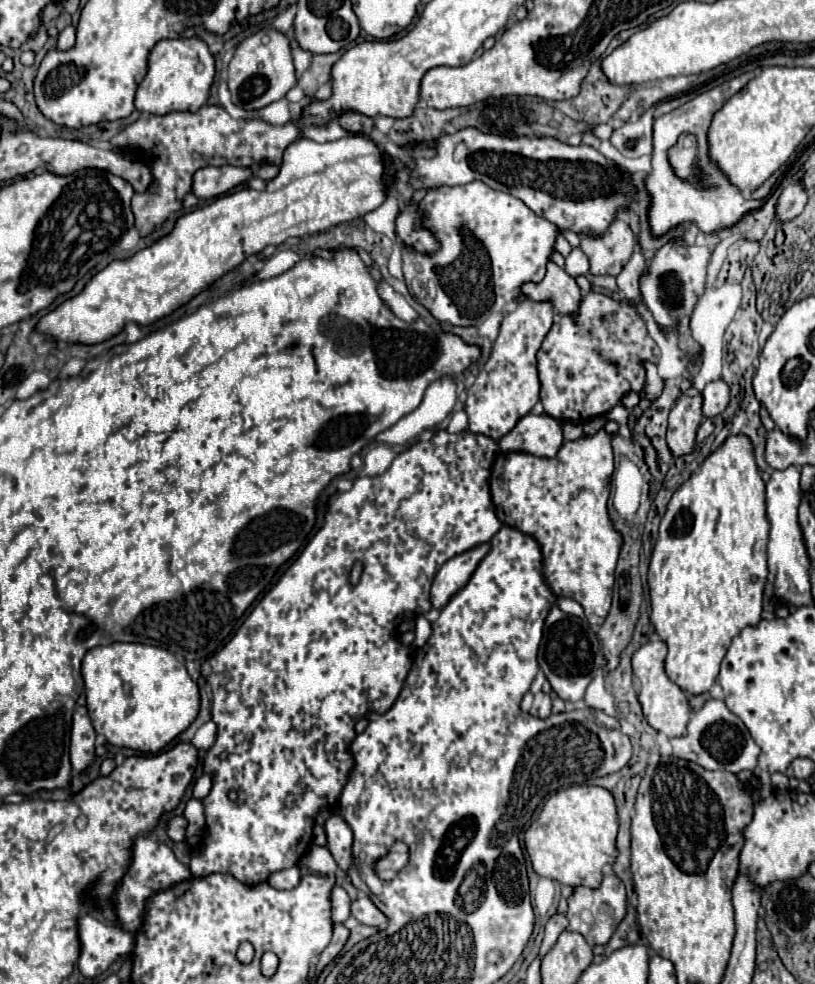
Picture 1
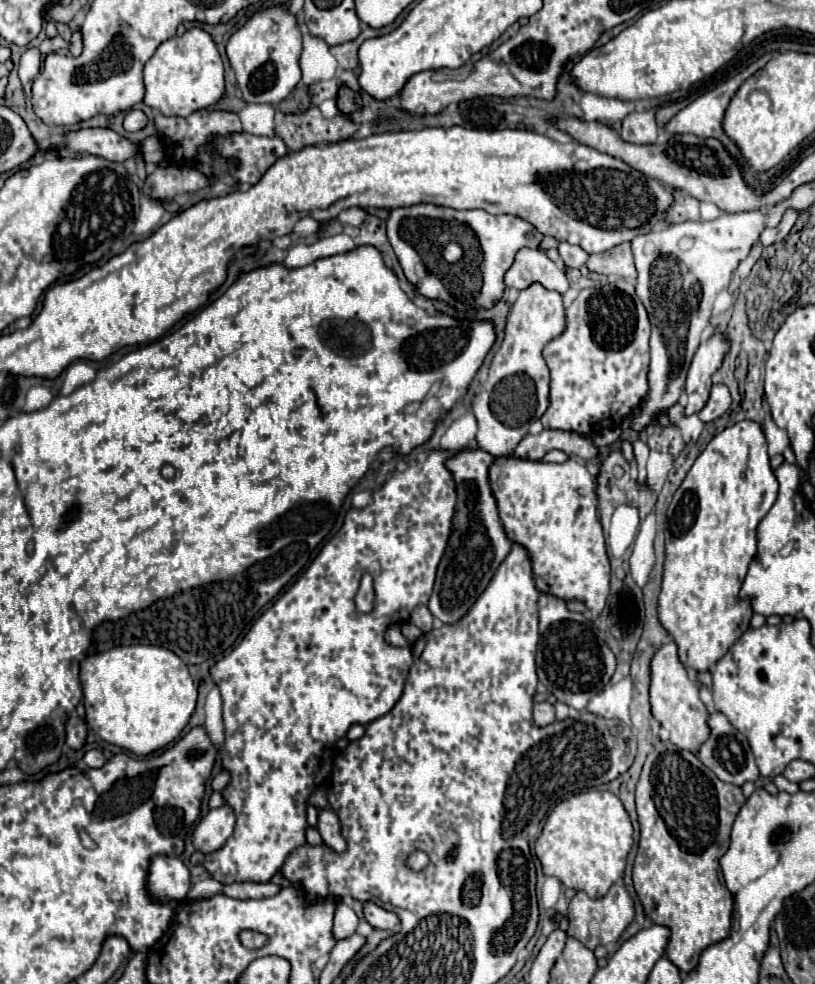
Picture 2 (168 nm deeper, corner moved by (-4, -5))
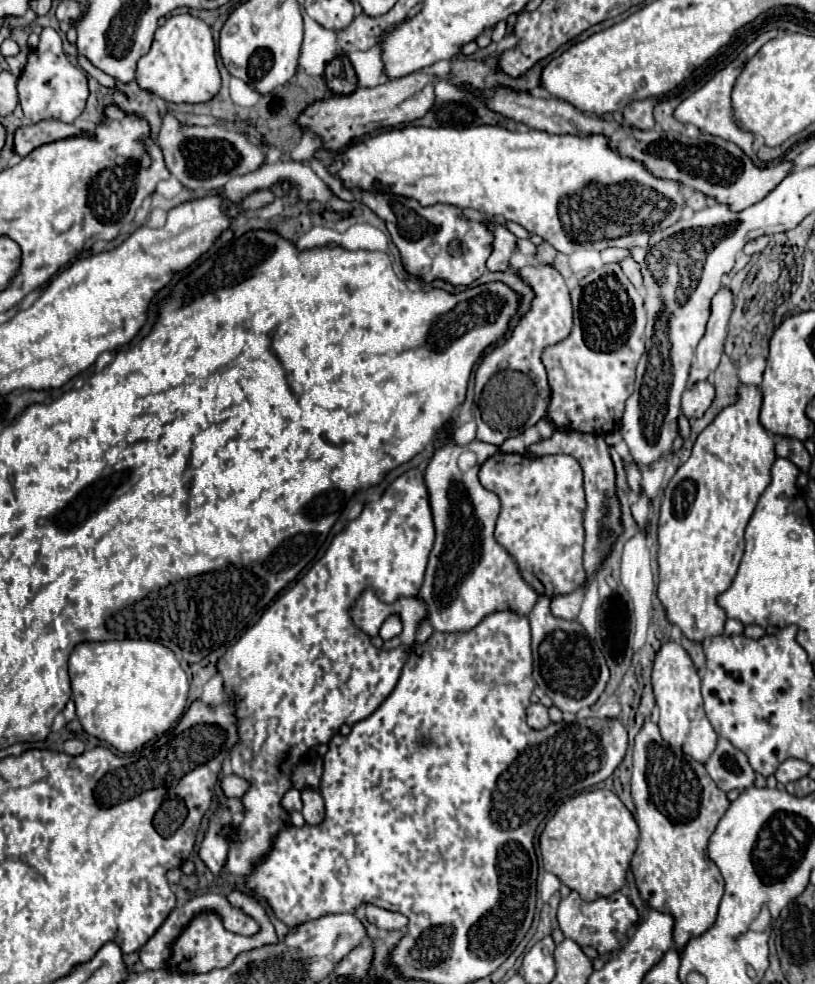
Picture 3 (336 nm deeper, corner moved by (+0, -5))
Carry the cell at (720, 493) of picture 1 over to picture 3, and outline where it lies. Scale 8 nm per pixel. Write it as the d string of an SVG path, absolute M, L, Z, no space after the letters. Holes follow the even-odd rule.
M753 385L739 387L739 401L725 407L715 421L701 431L693 445L693 453L683 463L673 479L665 487L659 517L659 587L657 595L665 607L667 621L677 625L691 641L703 643L709 637L717 637L725 631L727 613L717 605L717 597L729 589L741 563L745 541L745 525L753 515L753 509L761 493L769 487L769 465L773 465L775 443L759 423L761 395Z

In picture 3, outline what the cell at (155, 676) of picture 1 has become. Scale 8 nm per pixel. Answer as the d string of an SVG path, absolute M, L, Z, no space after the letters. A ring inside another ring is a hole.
M105 641L105 643L79 643L69 657L69 675L73 701L77 705L77 719L83 729L113 745L121 753L133 753L155 737L161 737L175 721L181 719L187 705L189 681L181 669L175 653L153 641Z

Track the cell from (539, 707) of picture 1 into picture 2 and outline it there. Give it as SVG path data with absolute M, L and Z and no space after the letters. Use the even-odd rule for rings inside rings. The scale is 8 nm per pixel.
M547 701L543 703L535 703L533 705L533 721L537 727L545 727L551 725L555 721L555 707Z

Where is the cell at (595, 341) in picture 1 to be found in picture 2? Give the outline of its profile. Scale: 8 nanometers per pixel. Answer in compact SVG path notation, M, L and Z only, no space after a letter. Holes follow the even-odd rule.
M603 281L597 287L583 289L567 309L567 329L543 349L545 363L551 371L551 403L541 417L545 429L575 431L579 435L597 435L605 427L619 427L627 415L645 399L649 385L645 381L649 369L649 317L635 295L635 287L625 281Z

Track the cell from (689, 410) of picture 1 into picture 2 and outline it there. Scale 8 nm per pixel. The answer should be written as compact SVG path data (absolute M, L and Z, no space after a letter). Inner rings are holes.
M717 331L711 333L709 339L705 339L699 345L687 373L687 385L685 385L687 415L699 413L701 405L705 405L705 401L709 399L711 377L721 367L721 361L727 351L729 351L729 339L725 333L717 333Z

